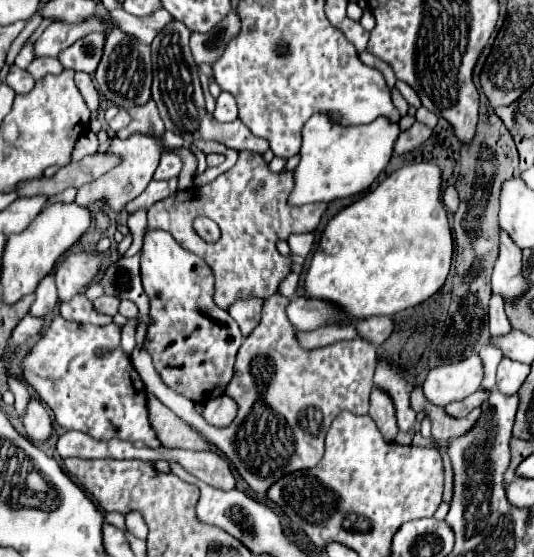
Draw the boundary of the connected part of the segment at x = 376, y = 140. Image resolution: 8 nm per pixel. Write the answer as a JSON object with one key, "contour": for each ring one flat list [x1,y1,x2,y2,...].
{"contour":[[317,113,305,123,301,135,301,161,293,171,295,185,289,193,291,205,329,203,365,191,389,163,395,139,399,135,399,125,381,117,369,125,341,127,331,123,327,115]]}

